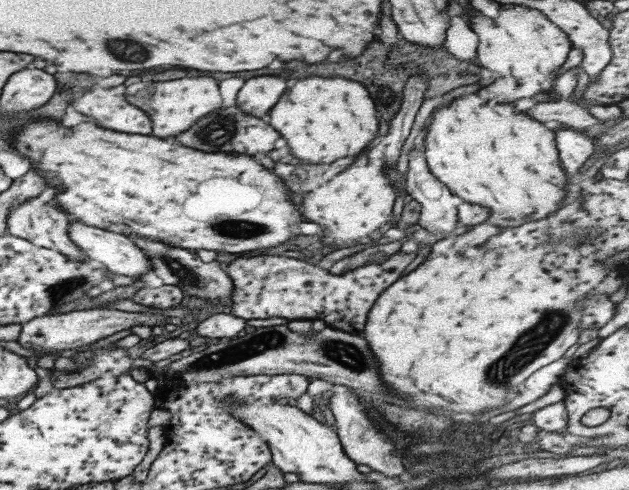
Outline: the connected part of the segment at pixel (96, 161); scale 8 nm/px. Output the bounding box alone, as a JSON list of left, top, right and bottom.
[16,121,304,253]

